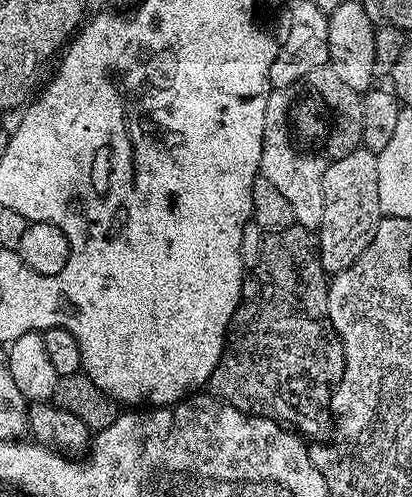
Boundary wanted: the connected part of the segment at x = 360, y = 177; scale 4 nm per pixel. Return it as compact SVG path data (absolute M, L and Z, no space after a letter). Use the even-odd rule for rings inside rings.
M361 146L354 153L328 165L322 177L322 193L326 197L326 209L322 213L322 225L318 229L320 260L325 275L331 277L350 269L358 257L374 241L374 233L381 221L378 205L377 154Z

